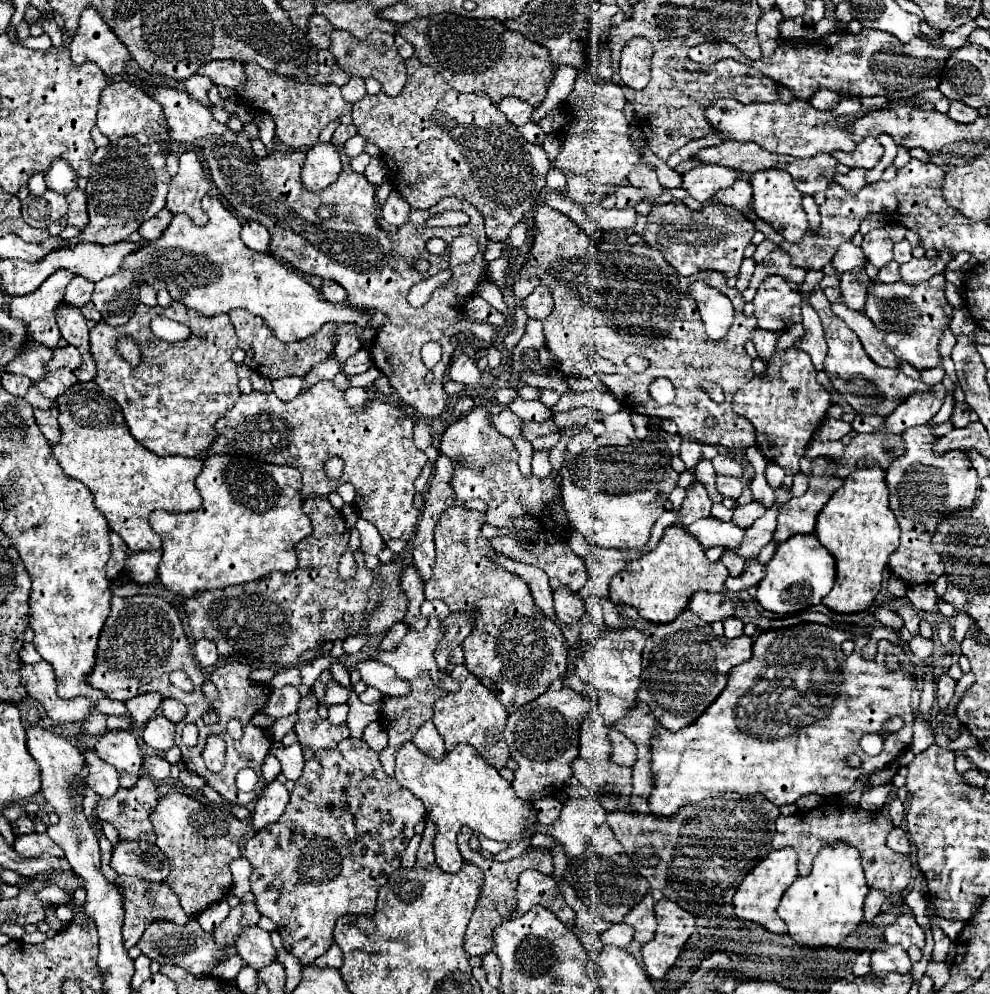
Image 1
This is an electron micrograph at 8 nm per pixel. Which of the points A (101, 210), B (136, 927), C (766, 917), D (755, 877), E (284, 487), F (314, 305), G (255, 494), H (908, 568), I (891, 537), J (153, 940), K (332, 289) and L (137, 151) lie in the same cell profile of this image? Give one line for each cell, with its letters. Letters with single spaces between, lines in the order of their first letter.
A L
B
C D
E G
F
H
I
J
K

